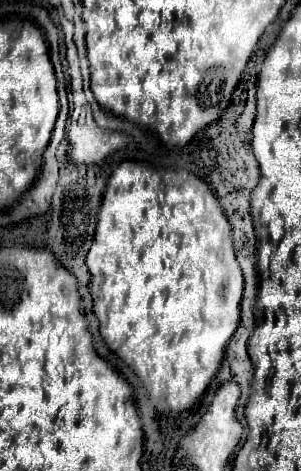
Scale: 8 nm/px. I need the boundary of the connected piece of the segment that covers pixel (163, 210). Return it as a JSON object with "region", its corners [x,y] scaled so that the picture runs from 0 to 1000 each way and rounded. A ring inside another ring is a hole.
{"region":[[[412,340],[375,361],[375,369],[355,382],[355,399],[342,412],[336,446],[322,454],[322,484],[316,484],[316,510],[289,539],[289,561],[302,577],[302,624],[316,637],[316,667],[336,684],[336,709],[355,735],[422,773],[442,781],[442,790],[468,803],[482,824],[495,828],[495,841],[508,849],[515,870],[528,875],[535,890],[601,879],[615,870],[635,870],[641,858],[661,849],[661,841],[688,828],[701,803],[714,798],[761,718],[774,713],[787,688],[794,688],[794,662],[801,662],[801,628],[807,628],[807,582],[781,548],[774,527],[774,493],[767,476],[741,450],[741,437],[708,408],[708,399],[674,382],[654,378],[635,365],[611,359],[575,361],[528,357],[515,361],[485,348],[442,340]]]}

